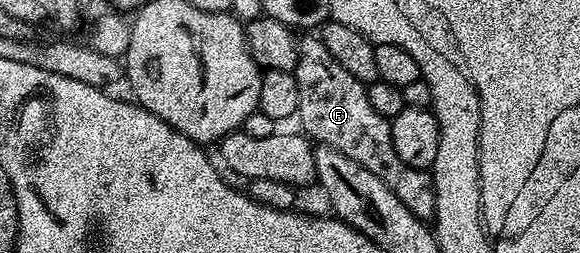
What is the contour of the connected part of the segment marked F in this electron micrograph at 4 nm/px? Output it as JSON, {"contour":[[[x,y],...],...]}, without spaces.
{"contour":[[[318,35],[300,36],[298,42],[299,58],[293,72],[297,79],[297,91],[299,92],[297,121],[303,124],[302,132],[312,142],[333,147],[341,151],[341,155],[349,155],[353,163],[361,163],[365,171],[373,171],[373,175],[377,175],[377,179],[381,179],[381,183],[385,183],[389,191],[393,191],[393,195],[397,195],[397,199],[401,199],[401,203],[405,203],[405,207],[409,207],[409,211],[417,215],[417,219],[430,222],[434,218],[437,207],[437,195],[431,182],[431,174],[426,169],[411,169],[405,163],[401,163],[401,155],[397,155],[397,150],[393,148],[393,131],[390,120],[377,115],[377,111],[373,111],[373,106],[369,104],[367,86],[353,79],[353,75],[349,75],[349,71],[345,71],[345,67],[341,67],[341,63],[337,63],[337,59],[329,55],[325,43],[321,43]]]}

